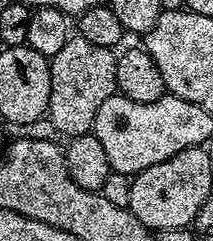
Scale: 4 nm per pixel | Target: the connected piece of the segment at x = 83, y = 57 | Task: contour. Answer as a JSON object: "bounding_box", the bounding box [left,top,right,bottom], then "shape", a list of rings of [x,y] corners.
{"bounding_box":[46,37,116,137],"shape":[[[78,37],[68,38],[65,49],[61,53],[50,56],[51,88],[49,89],[49,105],[46,118],[66,137],[88,134],[94,128],[97,109],[101,109],[102,103],[116,94],[115,90],[115,56],[116,52],[110,47],[98,47],[89,45],[89,41]]]}

